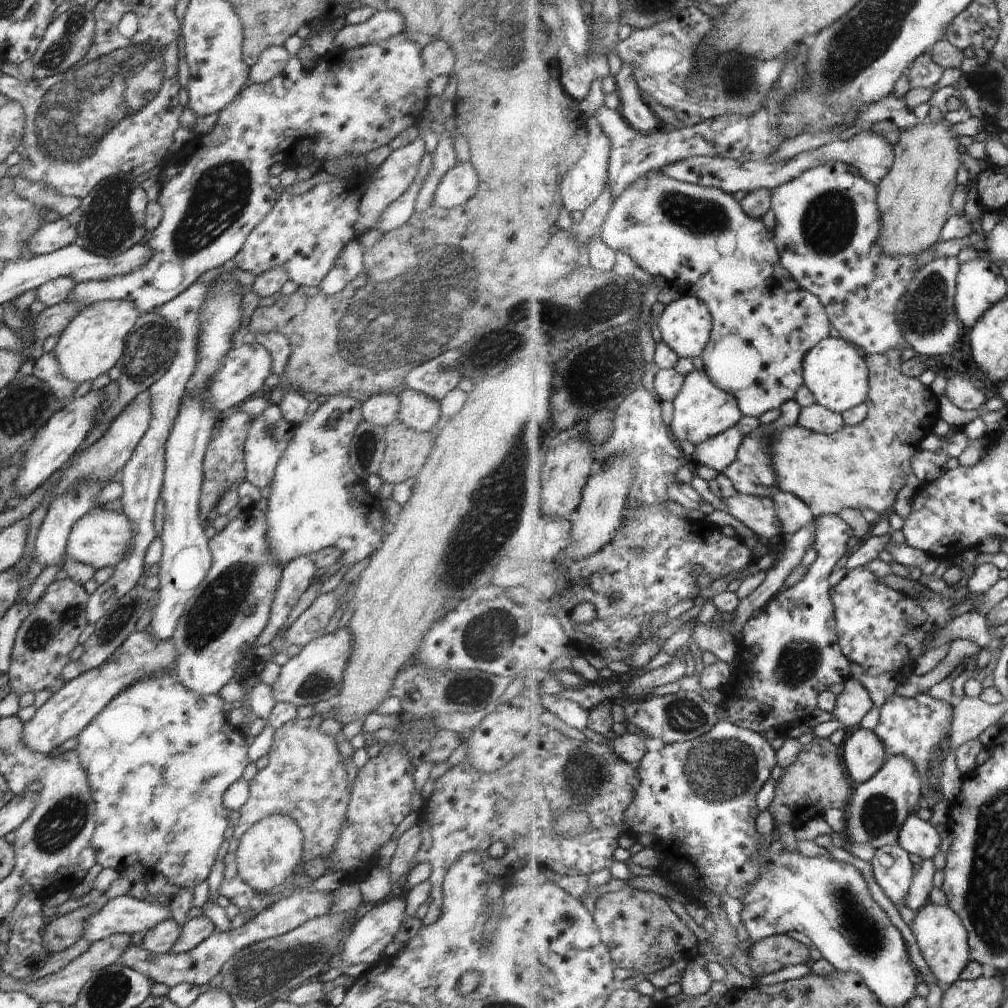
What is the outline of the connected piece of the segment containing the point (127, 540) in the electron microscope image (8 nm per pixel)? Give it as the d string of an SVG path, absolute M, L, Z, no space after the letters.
M96 506L76 521L71 528L66 547L68 557L89 564L97 571L104 566L116 566L131 548L133 532L126 515Z

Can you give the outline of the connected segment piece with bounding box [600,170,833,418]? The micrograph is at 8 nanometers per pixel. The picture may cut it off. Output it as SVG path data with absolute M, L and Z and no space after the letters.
M663 170L652 171L650 174L643 176L636 183L632 183L614 203L614 210L608 215L606 222L603 224L602 234L600 234L606 244L609 244L617 252L628 254L644 271L649 272L653 276L665 276L668 282L678 286L686 297L698 297L709 305L713 317L715 318L715 327L713 330L713 339L706 347L704 354L704 366L712 380L726 392L734 393L741 404L742 412L746 417L764 416L766 412L774 410L774 408L782 408L791 400L796 400L796 394L802 386L806 385L805 381L805 360L809 352L813 350L817 344L830 337L832 330L832 320L826 305L820 300L819 296L810 294L807 290L800 288L796 292L788 292L780 286L778 278L776 278L776 264L782 262L782 252L780 246L776 242L775 228L772 230L766 226L763 219L757 219L750 216L743 207L742 202L738 202L732 193L726 192L718 187L705 187L694 183L678 180L677 178L668 176Z

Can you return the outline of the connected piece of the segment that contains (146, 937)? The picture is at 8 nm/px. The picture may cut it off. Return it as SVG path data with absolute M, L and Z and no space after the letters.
M167 918L142 934L140 946L155 955L170 953L182 931L183 926L178 921Z

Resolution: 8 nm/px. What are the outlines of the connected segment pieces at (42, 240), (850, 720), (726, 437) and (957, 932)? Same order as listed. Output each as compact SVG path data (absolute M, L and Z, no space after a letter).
M61 218L56 222L42 225L27 243L32 254L45 255L71 245L77 238L77 228L68 220Z
M854 677L846 682L846 689L839 695L838 704L834 716L836 720L850 728L860 726L862 720L876 706L872 693L859 677Z
M738 427L729 428L716 438L696 446L697 464L704 464L724 473L739 455L745 441L744 433Z
M929 902L919 911L910 925L921 952L933 974L944 984L953 985L972 961L972 945L969 929L961 917L950 905L940 906Z

